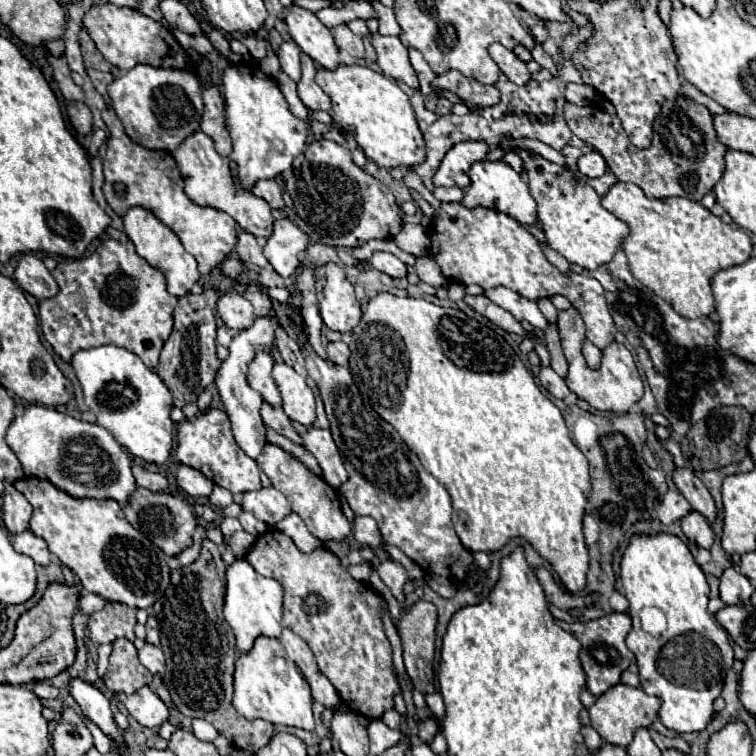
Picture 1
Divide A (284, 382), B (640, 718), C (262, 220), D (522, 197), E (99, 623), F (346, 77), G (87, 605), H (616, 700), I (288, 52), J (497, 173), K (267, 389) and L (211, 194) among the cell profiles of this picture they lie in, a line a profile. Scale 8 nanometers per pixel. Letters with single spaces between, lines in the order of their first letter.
A
B H
C L
D J
E
F
G
I
K

